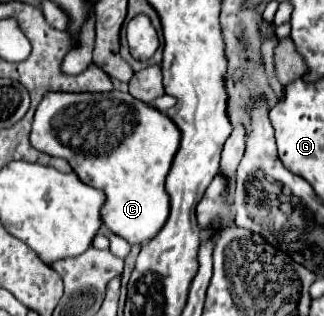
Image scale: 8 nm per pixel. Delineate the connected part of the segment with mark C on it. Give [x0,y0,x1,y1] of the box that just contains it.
[29,91,181,245]

